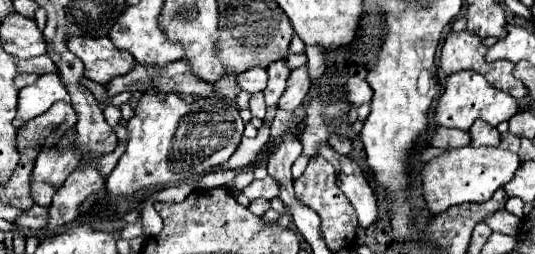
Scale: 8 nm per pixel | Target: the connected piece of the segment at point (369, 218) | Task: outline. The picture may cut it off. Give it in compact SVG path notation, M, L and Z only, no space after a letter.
M321 146L319 156L329 160L335 170L337 170L337 184L343 190L343 194L349 198L351 206L355 208L359 216L359 226L369 228L373 222L379 218L379 208L377 208L377 196L373 186L369 184L365 172L355 164L351 158L339 154L331 146Z

